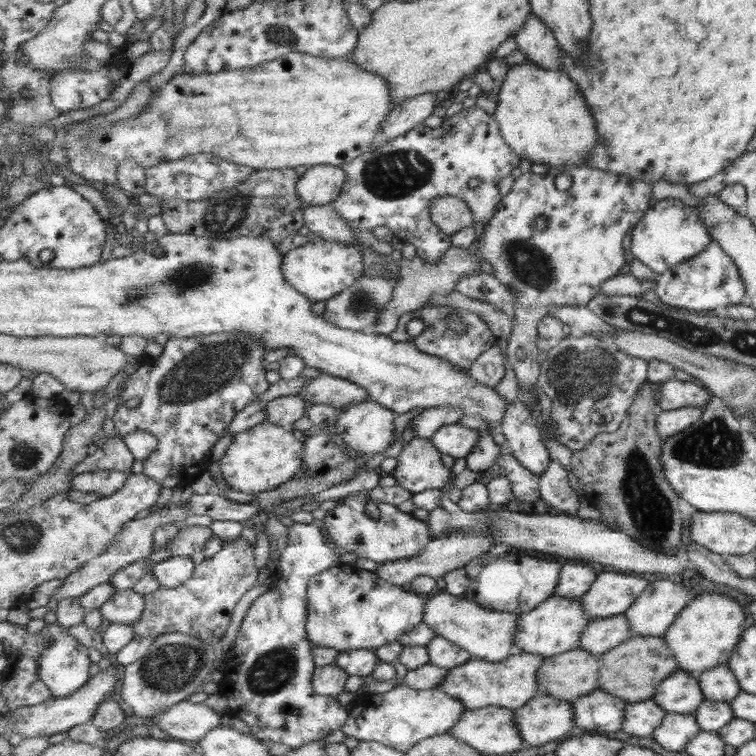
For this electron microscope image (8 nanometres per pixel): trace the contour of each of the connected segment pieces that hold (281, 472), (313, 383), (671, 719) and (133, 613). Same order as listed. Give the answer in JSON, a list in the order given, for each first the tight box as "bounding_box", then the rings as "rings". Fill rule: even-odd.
[{"bounding_box":[217,421,306,495],"rings":[[[266,421],[239,433],[217,467],[223,471],[223,477],[233,490],[253,495],[281,487],[283,483],[296,478],[298,471],[304,466],[305,450],[306,443],[299,440],[296,432]]]},{"bounding_box":[297,373,371,410],"rings":[[[327,373],[316,374],[297,395],[307,399],[309,404],[325,403],[340,410],[371,399],[368,388]]]},{"bounding_box":[653,712,699,752],"rings":[[[668,712],[655,728],[653,740],[664,750],[675,752],[682,750],[699,731],[699,725],[692,713]]]},{"bounding_box":[100,589,145,623],"rings":[[[135,589],[120,590],[100,607],[103,618],[110,623],[133,623],[145,612],[145,597]]]}]

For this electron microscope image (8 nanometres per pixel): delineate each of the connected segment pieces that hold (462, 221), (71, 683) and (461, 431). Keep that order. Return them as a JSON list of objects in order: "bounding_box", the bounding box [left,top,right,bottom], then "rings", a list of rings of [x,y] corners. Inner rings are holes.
[{"bounding_box":[431,196,475,236],"rings":[[[454,196],[435,198],[431,218],[444,233],[455,236],[461,228],[473,226],[475,216],[465,200]]]},{"bounding_box":[39,623,91,697],"rings":[[[51,623],[42,628],[41,633],[45,637],[49,637],[51,646],[45,650],[45,654],[41,656],[41,668],[39,675],[47,687],[54,693],[54,697],[67,697],[75,691],[78,691],[91,678],[91,660],[89,660],[89,650],[87,646],[83,646],[79,640],[76,640],[69,629],[59,625],[59,623]]]},{"bounding_box":[433,423,482,458],"rings":[[[460,423],[447,424],[433,437],[435,447],[454,458],[466,458],[477,448],[482,434],[473,428],[466,428]]]}]

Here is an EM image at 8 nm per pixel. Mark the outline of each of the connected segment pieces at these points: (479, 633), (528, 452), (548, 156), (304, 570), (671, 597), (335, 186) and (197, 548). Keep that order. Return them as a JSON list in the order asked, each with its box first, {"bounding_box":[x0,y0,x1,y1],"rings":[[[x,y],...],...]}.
[{"bounding_box":[422,591,522,662],"rings":[[[444,591],[429,598],[422,622],[431,625],[433,630],[437,631],[437,636],[445,637],[452,643],[467,649],[474,658],[503,662],[509,656],[518,653],[515,646],[515,630],[516,624],[519,624],[520,615],[522,614],[485,608],[475,601]]]},{"bounding_box":[499,400,551,475],"rings":[[[515,400],[507,407],[499,432],[505,436],[512,454],[533,473],[541,475],[551,466],[539,424],[523,401]]]},{"bounding_box":[494,61,599,166],"rings":[[[525,61],[509,68],[505,83],[501,85],[498,93],[497,108],[494,112],[495,119],[502,128],[503,138],[514,151],[535,164],[555,166],[580,166],[589,158],[591,150],[599,142],[597,122],[593,112],[585,100],[585,94],[570,78],[570,75],[561,70],[539,68],[537,64]]]},{"bounding_box":[220,523,350,749],"rings":[[[293,523],[289,526],[289,546],[283,552],[271,586],[252,602],[238,628],[234,646],[223,666],[220,690],[227,698],[228,713],[246,722],[255,737],[281,742],[296,749],[342,730],[350,718],[349,710],[339,704],[336,695],[323,695],[315,691],[314,676],[318,667],[314,653],[316,646],[307,632],[307,620],[310,616],[309,580],[338,566],[342,556],[341,551],[327,544],[321,526]]]},{"bounding_box":[625,579,694,637],"rings":[[[667,579],[651,582],[647,592],[625,612],[635,635],[661,637],[694,596],[679,583]]]},{"bounding_box":[297,164,347,205],"rings":[[[320,164],[308,168],[297,182],[297,191],[303,205],[325,205],[334,203],[342,194],[347,182],[347,171],[343,167]]]},{"bounding_box":[153,526,215,562],"rings":[[[185,526],[180,529],[179,536],[175,540],[171,540],[165,548],[157,550],[153,554],[153,558],[157,562],[174,557],[184,556],[189,557],[197,552],[203,552],[205,550],[205,544],[215,536],[213,529],[208,526]]]}]

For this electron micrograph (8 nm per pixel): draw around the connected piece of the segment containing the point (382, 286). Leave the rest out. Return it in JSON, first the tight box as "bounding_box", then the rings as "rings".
{"bounding_box":[322,271,396,333],"rings":[[[368,271],[363,279],[354,286],[341,292],[336,298],[325,302],[325,311],[322,314],[325,321],[338,328],[376,333],[378,312],[382,310],[393,298],[396,281],[391,278],[376,276]]]}

